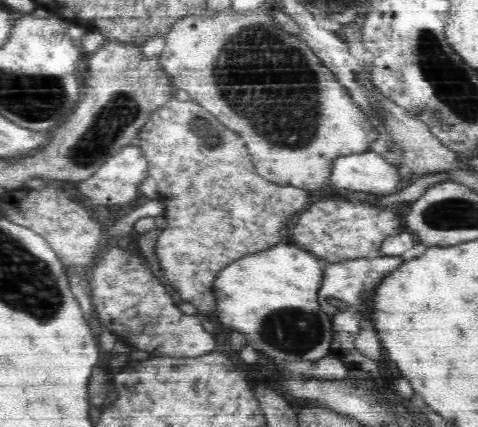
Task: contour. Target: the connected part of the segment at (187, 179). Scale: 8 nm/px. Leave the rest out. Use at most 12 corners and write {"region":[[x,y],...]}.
{"region":[[175,92],[135,141],[167,219],[161,271],[202,316],[309,189]]}

